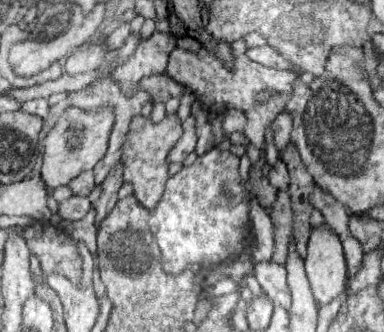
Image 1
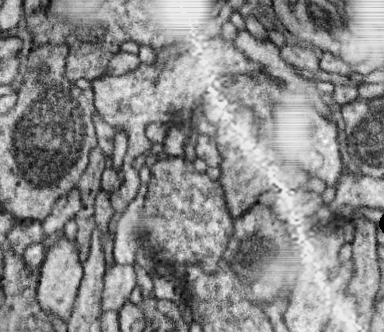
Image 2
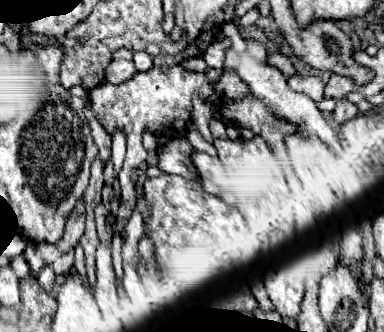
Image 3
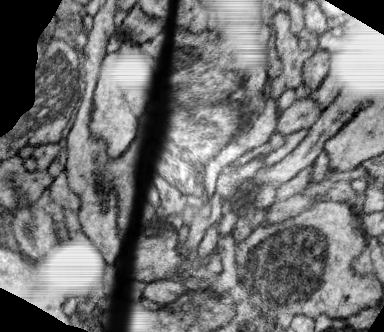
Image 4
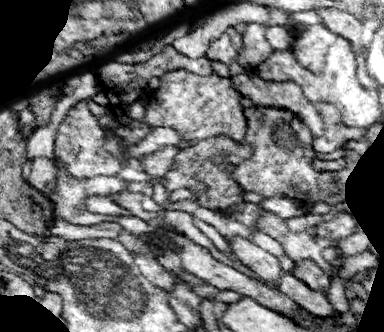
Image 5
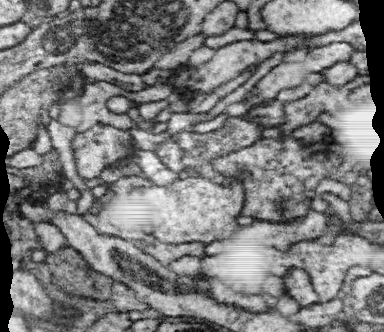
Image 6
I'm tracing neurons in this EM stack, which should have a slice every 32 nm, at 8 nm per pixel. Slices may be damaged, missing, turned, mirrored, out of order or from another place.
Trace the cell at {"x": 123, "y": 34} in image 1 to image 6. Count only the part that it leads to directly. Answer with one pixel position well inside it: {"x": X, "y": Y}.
{"x": 52, "y": 238}

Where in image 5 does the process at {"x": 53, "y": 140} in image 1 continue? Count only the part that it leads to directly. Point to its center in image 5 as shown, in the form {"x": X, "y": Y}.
{"x": 201, "y": 32}

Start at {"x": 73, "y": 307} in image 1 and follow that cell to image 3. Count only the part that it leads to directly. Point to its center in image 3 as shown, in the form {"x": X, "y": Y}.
{"x": 285, "y": 281}

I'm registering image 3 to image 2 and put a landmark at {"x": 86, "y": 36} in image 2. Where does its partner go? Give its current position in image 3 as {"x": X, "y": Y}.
{"x": 76, "y": 43}

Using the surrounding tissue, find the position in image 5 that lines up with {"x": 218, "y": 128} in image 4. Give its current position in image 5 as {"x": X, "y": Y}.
{"x": 222, "y": 199}

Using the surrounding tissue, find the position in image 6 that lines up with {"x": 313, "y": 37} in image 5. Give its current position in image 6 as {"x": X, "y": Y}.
{"x": 299, "y": 293}

